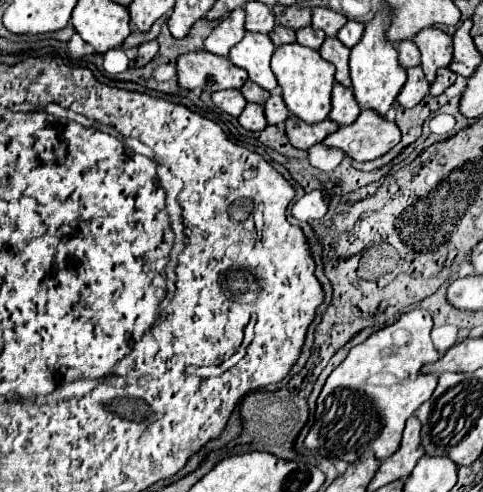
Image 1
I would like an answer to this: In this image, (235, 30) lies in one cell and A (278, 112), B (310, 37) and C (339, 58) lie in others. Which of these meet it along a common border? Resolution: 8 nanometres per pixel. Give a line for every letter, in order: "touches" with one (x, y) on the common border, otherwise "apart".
A: apart
B: apart
C: apart

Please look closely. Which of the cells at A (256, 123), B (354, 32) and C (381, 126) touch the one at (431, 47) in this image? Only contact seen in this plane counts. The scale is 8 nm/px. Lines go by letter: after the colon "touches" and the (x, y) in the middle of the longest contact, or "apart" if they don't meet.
A: apart
B: apart
C: apart

